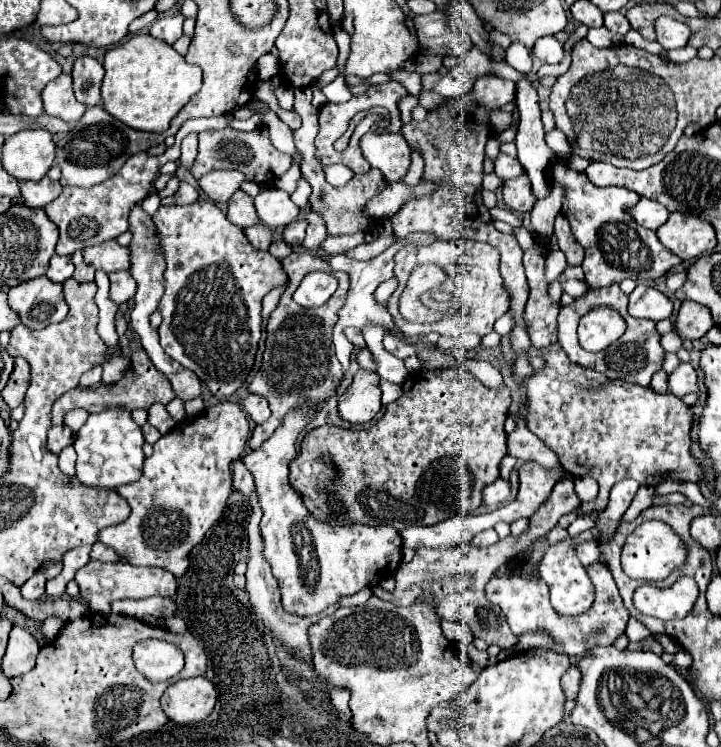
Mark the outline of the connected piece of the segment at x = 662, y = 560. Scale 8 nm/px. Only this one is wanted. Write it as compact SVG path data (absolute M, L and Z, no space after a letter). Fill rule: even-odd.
M648 521L636 527L636 531L626 539L626 545L622 549L624 573L632 579L640 579L648 583L666 579L670 571L684 565L684 561L686 561L686 553L684 553L684 545L680 537L676 537L676 533L662 521Z

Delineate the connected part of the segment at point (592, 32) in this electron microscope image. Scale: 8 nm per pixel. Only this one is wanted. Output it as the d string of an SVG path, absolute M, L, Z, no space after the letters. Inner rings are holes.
M600 27L600 29L588 29L588 41L594 43L594 47L614 47L618 43L624 41L624 37L620 33L612 33L612 31L606 31L606 27Z

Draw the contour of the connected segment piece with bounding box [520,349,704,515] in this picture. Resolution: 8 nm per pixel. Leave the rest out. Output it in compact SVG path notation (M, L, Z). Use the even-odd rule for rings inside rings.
M548 349L544 351L544 369L536 371L534 375L524 379L524 395L526 405L522 405L520 417L526 421L526 427L542 439L546 445L554 445L560 465L574 477L590 475L598 481L600 493L594 501L582 503L578 515L590 515L594 511L602 511L608 503L608 491L616 481L624 477L636 479L640 485L656 487L666 479L676 481L702 481L704 471L700 463L690 453L690 427L692 427L692 411L672 393L658 395L652 389L644 389L634 383L626 381L612 381L602 377L594 369L580 367L568 359L562 349Z

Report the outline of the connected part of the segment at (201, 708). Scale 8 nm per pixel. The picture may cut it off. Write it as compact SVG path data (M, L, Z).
M190 677L170 685L162 697L162 709L170 721L188 725L206 719L218 701L216 687L206 677Z

